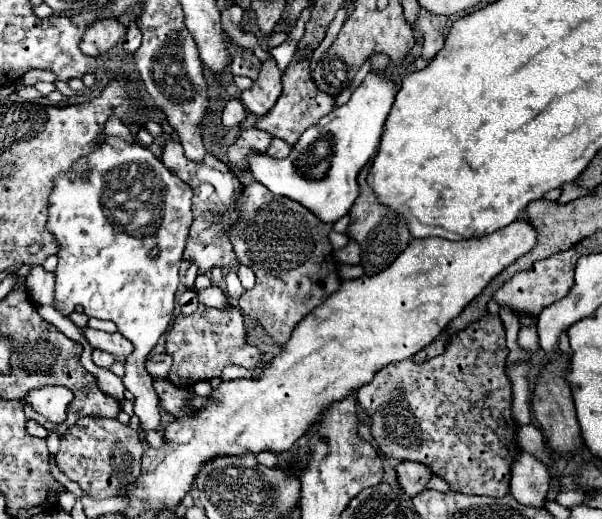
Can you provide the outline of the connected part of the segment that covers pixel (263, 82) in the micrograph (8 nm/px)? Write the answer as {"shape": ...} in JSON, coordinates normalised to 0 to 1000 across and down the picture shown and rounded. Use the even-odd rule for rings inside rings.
{"shape":[[[455,114],[435,121],[432,145],[422,156],[422,164],[415,171],[402,175],[402,183],[399,183],[399,195],[405,198],[405,206],[412,206],[425,225],[442,222],[452,210],[452,202],[458,198],[458,191],[465,187],[465,175],[468,175],[465,148],[468,148],[468,141],[458,129]]]}

